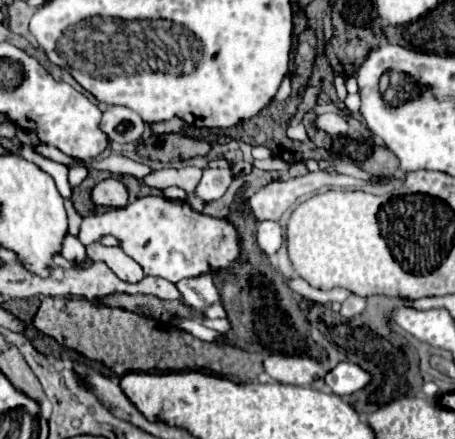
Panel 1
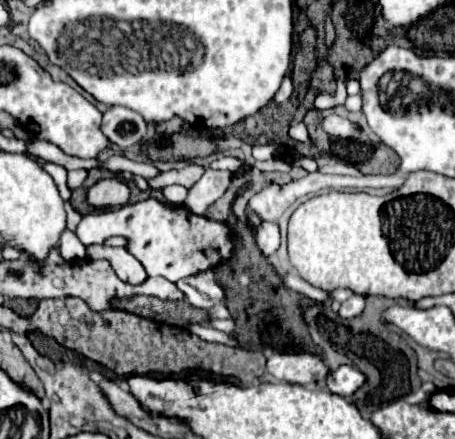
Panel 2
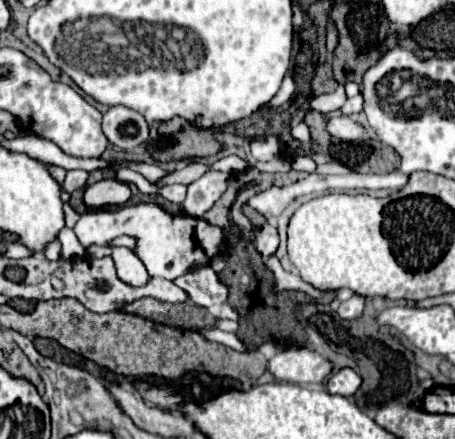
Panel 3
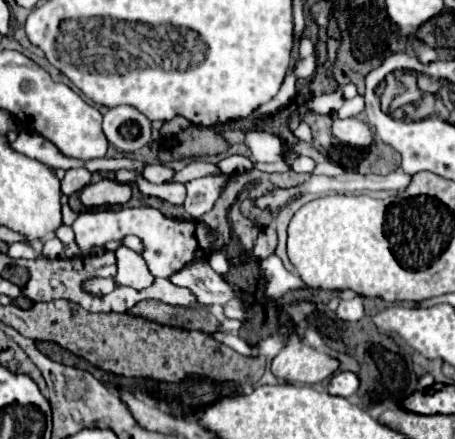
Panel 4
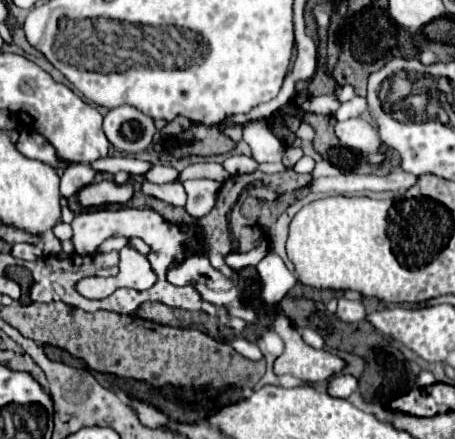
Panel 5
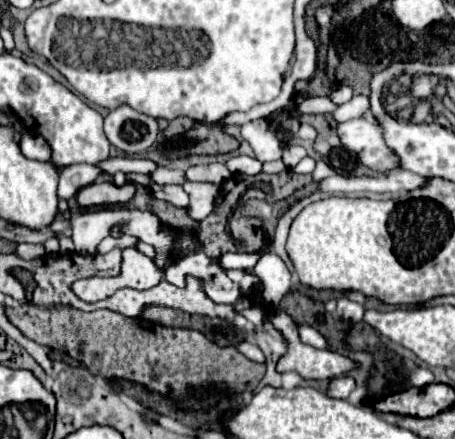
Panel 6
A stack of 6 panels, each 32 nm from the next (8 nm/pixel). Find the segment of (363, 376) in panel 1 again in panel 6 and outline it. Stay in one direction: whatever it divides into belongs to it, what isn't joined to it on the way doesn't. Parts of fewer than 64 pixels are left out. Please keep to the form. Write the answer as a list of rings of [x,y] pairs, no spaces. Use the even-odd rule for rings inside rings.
[[[338,376],[338,378],[332,378],[330,384],[328,384],[328,396],[330,398],[348,398],[354,390],[354,380],[350,376]]]

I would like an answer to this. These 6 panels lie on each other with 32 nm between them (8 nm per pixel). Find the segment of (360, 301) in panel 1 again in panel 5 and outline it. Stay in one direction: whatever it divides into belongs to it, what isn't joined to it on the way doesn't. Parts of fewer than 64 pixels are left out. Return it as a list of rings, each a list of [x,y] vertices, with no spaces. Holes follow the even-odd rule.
[[[346,298],[338,300],[338,318],[340,320],[344,320],[344,322],[360,322],[360,320],[364,320],[364,316],[366,316],[366,312],[364,312],[362,302],[346,300]]]

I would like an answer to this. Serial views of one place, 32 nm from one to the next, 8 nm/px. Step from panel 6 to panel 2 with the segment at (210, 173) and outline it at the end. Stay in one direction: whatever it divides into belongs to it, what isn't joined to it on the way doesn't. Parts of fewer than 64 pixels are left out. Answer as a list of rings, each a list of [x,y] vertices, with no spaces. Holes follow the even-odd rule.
[[[190,164],[182,170],[168,170],[168,172],[162,172],[160,176],[156,176],[154,180],[148,180],[148,184],[156,190],[164,188],[164,186],[170,186],[170,184],[182,184],[186,188],[190,188],[194,182],[200,180],[200,176],[204,174],[204,166],[198,166],[198,164]]]

